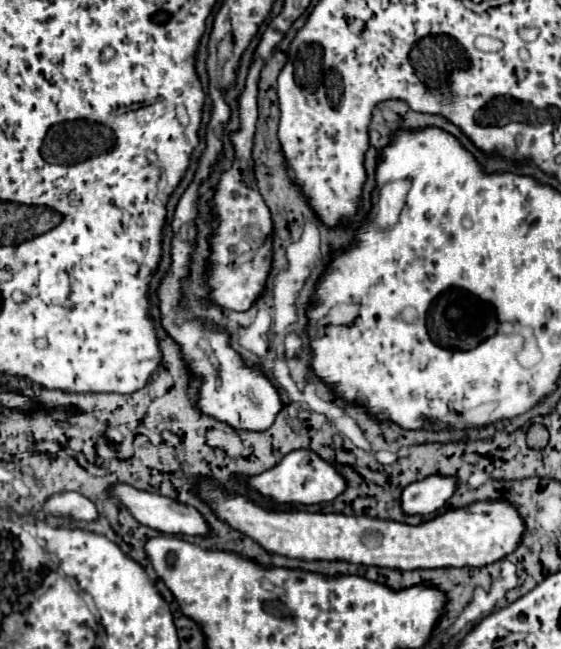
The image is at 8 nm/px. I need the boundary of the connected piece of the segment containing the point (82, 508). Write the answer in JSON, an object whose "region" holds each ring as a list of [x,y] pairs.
{"region":[[[63,491],[63,493],[51,495],[43,503],[43,511],[53,517],[63,517],[63,519],[71,517],[75,521],[87,521],[87,523],[93,523],[99,519],[97,505],[77,491]]]}

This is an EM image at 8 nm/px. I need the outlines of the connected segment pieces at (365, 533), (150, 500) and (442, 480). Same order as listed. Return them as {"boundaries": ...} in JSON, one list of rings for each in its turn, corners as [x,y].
{"boundaries":[[[[201,479],[197,483],[197,493],[215,509],[221,521],[255,539],[265,551],[305,561],[347,561],[401,571],[467,565],[483,567],[515,551],[525,529],[517,509],[507,501],[473,503],[465,509],[451,509],[427,523],[411,527],[405,523],[371,517],[349,517],[333,513],[323,515],[307,511],[267,511],[241,495],[227,495],[225,491],[215,489],[211,479]]],[[[115,485],[111,489],[111,495],[117,497],[131,511],[131,515],[139,523],[143,523],[143,525],[147,525],[151,529],[157,529],[161,533],[169,533],[169,535],[179,535],[181,533],[181,535],[199,535],[199,537],[205,537],[205,535],[211,533],[211,527],[205,521],[205,517],[191,505],[183,505],[183,503],[179,503],[175,499],[169,499],[169,497],[163,497],[163,495],[157,495],[157,493],[137,491],[137,489],[129,487],[129,485]]],[[[431,475],[403,489],[401,509],[405,515],[431,515],[447,503],[453,491],[455,491],[455,477]]]]}

